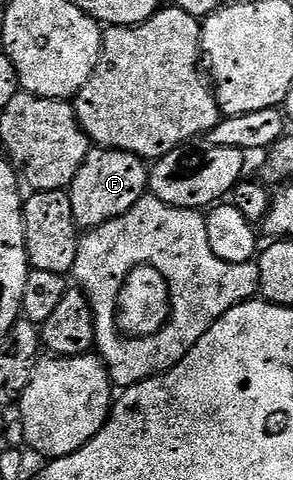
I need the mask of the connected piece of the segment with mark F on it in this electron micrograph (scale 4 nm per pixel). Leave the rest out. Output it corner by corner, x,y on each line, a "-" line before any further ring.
100,146
86,154
84,165
80,165
68,188
74,220
82,229
99,227
128,213
128,209
132,209
147,191
148,167
139,155

